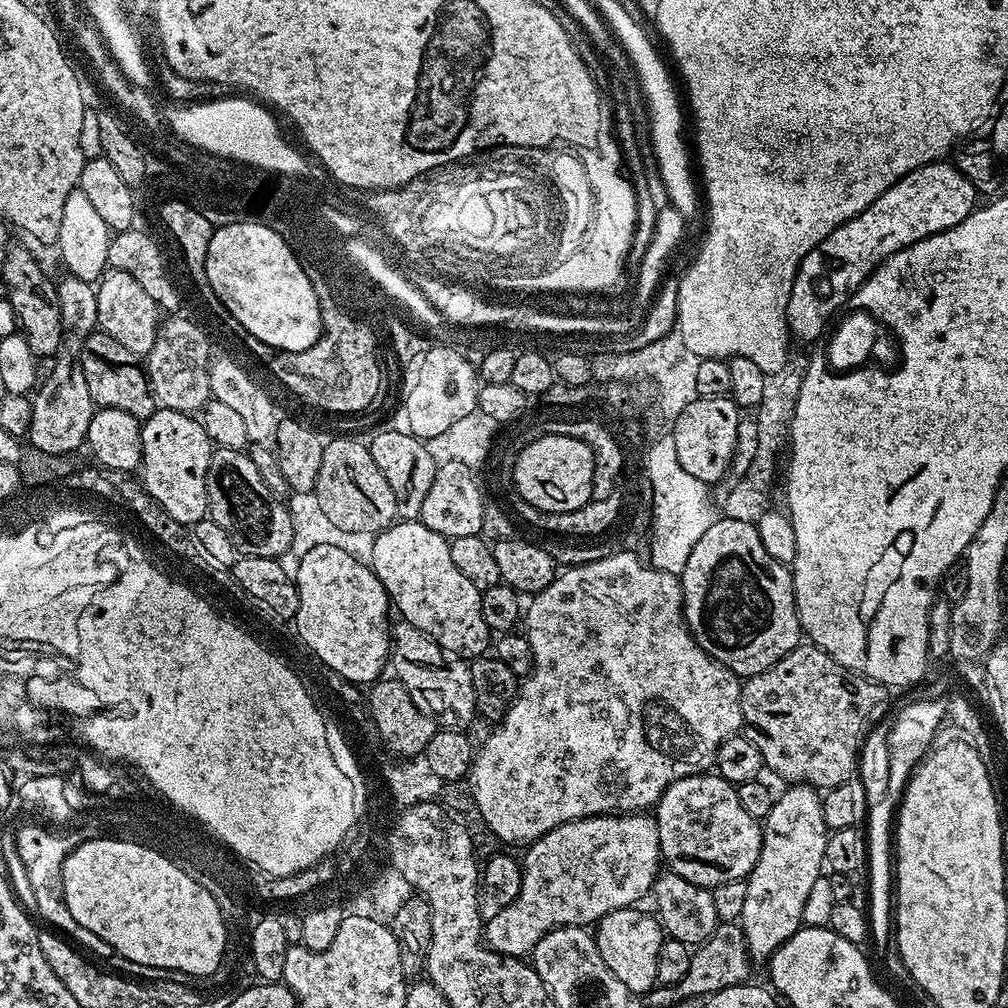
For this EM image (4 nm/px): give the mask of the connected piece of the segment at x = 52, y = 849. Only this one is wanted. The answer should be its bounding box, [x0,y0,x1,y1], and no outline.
[14,824,114,962]

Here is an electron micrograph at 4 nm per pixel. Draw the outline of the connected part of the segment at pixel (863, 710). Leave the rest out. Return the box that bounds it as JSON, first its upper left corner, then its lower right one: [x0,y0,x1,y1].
[740,642,891,790]

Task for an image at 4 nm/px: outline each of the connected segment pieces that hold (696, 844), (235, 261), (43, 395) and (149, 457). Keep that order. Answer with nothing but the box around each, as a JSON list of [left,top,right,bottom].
[[654,774,764,888],[206,222,323,351],[26,359,94,456],[140,406,214,526]]

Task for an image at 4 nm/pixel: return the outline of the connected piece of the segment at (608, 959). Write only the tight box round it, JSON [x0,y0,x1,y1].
[594,906,666,994]

